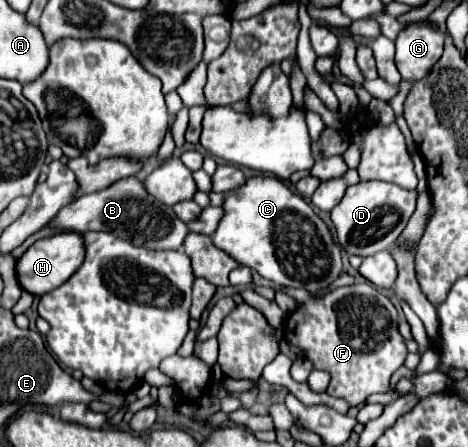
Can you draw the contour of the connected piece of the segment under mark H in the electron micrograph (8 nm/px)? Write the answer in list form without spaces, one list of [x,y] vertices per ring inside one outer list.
[[[60,233],[52,237],[44,237],[36,241],[32,247],[28,247],[18,259],[16,259],[16,277],[24,291],[28,291],[34,297],[40,297],[64,281],[80,267],[84,261],[84,241],[80,239],[80,233]]]

